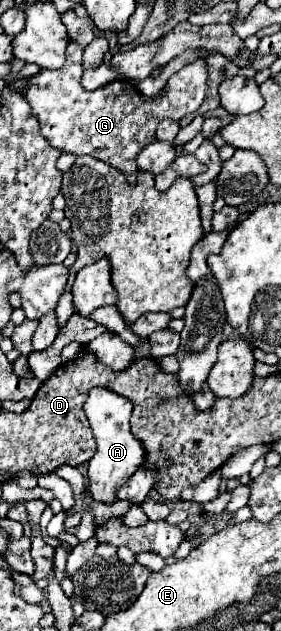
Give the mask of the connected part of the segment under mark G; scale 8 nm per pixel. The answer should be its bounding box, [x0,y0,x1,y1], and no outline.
[23,39,207,175]

